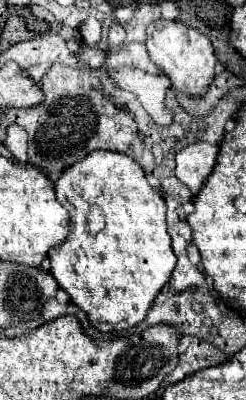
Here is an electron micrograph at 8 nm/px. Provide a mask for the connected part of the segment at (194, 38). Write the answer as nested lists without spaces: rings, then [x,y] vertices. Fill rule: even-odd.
[[[159,19],[147,27],[147,49],[149,49],[151,61],[171,79],[173,89],[191,97],[201,97],[213,83],[217,59],[215,59],[211,41],[199,31],[183,23]]]

